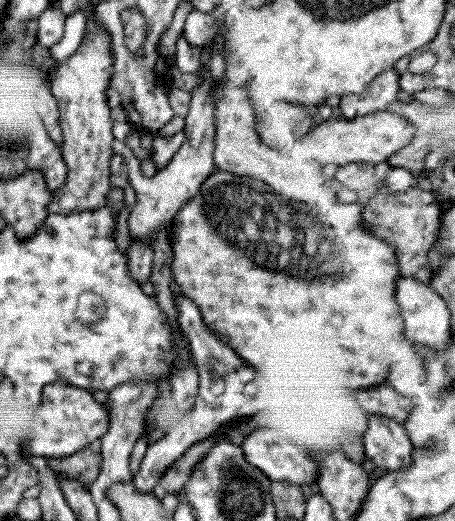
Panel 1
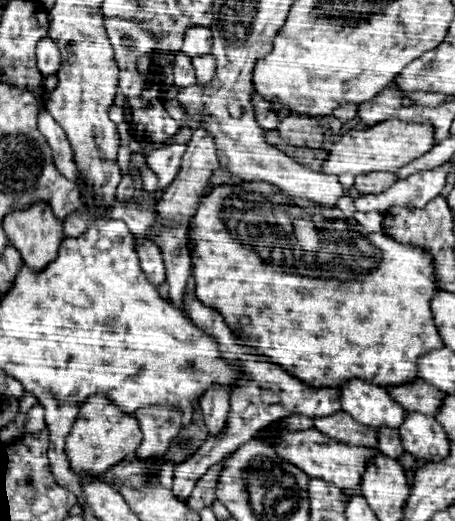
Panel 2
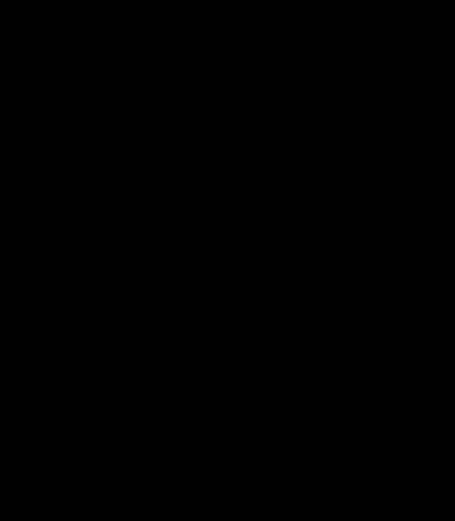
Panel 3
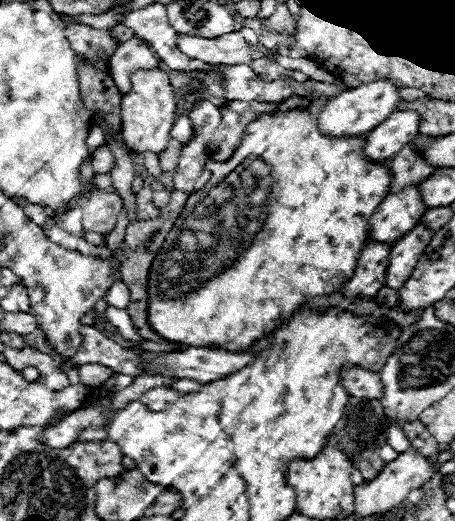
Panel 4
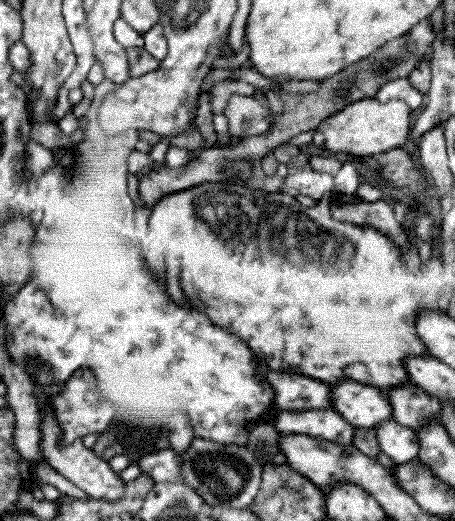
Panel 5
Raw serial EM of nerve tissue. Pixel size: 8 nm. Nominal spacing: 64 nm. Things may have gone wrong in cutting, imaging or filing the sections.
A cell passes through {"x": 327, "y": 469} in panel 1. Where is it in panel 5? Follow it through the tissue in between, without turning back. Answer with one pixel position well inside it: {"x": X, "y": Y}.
{"x": 347, "y": 503}

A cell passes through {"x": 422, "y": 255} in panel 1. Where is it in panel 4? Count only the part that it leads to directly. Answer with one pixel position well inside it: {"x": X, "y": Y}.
{"x": 237, "y": 115}

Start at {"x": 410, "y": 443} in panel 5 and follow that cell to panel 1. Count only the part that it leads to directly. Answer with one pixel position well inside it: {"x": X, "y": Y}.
{"x": 387, "y": 445}

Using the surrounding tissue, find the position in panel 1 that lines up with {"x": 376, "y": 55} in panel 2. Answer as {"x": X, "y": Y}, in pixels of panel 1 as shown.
{"x": 371, "y": 47}

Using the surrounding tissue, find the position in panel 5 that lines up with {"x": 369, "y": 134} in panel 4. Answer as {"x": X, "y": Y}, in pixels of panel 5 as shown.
{"x": 420, "y": 349}

